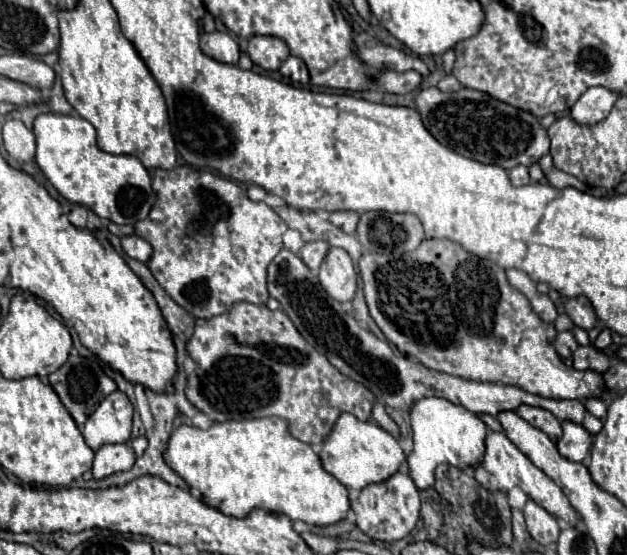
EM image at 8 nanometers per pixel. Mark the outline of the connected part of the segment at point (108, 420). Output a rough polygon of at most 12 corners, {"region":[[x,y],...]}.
{"region":[[116,390],[87,418],[87,446],[127,442],[133,406]]}

